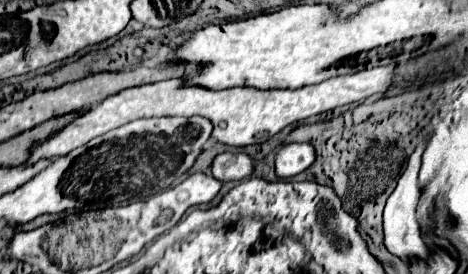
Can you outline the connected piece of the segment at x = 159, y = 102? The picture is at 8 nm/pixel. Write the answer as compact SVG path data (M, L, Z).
M378 66L378 68L360 70L348 76L336 76L320 84L304 86L298 90L254 90L254 88L208 90L200 86L184 88L180 78L172 78L172 80L164 80L156 84L144 84L138 88L122 90L120 94L106 98L98 106L86 110L82 116L66 124L56 134L48 136L46 140L36 142L30 148L30 158L24 164L30 166L30 164L36 164L38 160L54 160L126 122L132 122L136 118L154 118L154 116L186 116L186 118L204 116L204 118L210 118L214 126L210 138L214 138L220 144L236 146L236 148L248 146L248 144L262 144L266 138L278 134L288 124L306 120L310 116L328 112L344 104L362 102L364 98L386 90L386 84L390 84L392 76L394 76L394 66Z

